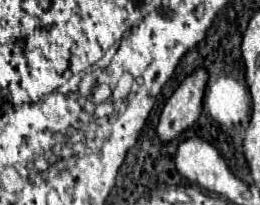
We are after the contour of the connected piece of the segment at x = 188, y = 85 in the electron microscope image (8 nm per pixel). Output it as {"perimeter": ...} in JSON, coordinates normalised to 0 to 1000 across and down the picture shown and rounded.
{"perimeter":[[[765,337],[742,366],[727,366],[650,473],[604,610],[604,668],[627,698],[681,678],[704,639],[750,610],[750,590],[781,541],[773,502],[781,502],[788,405],[796,405],[796,346]]]}

